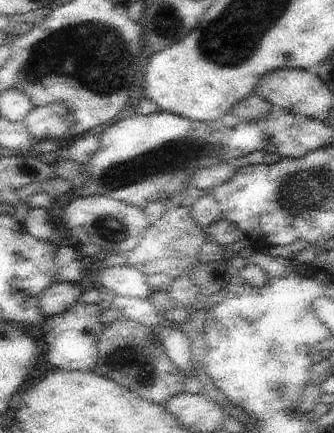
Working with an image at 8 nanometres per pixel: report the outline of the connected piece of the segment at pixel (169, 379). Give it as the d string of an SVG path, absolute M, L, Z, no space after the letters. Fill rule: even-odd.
M119 316L98 338L100 352L96 368L93 371L96 374L111 378L116 384L138 394L140 398L145 398L156 404L166 404L168 400L172 400L174 396L178 396L178 394L185 391L185 374L181 369L177 368L176 364L164 352L163 342L160 342L160 338L158 338L160 330L162 330L160 326L145 325L144 323Z

